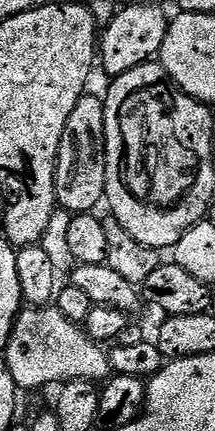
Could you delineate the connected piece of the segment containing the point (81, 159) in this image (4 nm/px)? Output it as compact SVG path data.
M85 94L83 99L78 101L78 105L74 105L74 113L70 113L70 121L66 121L66 129L62 133L62 141L60 142L60 152L56 158L56 201L61 208L73 213L92 213L97 210L96 206L101 206L102 200L105 198L104 190L106 189L106 117L104 116L104 101L98 94Z

